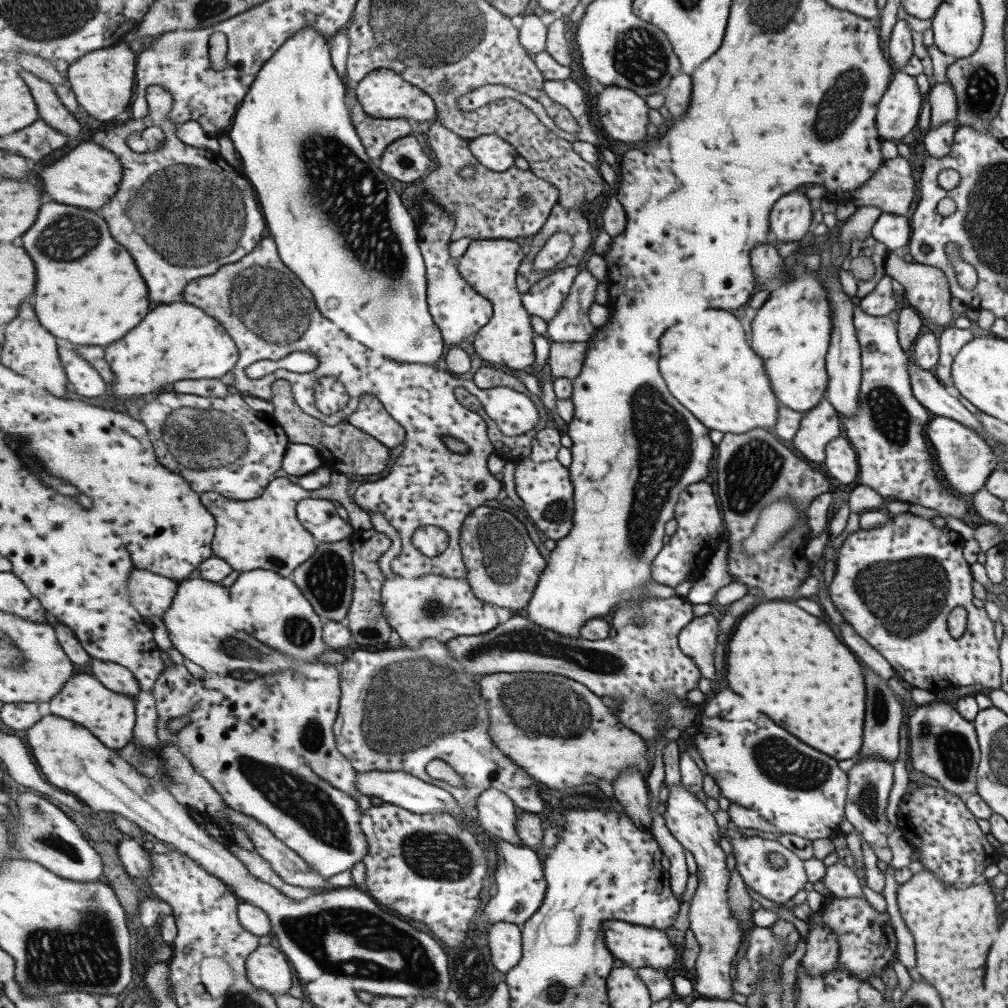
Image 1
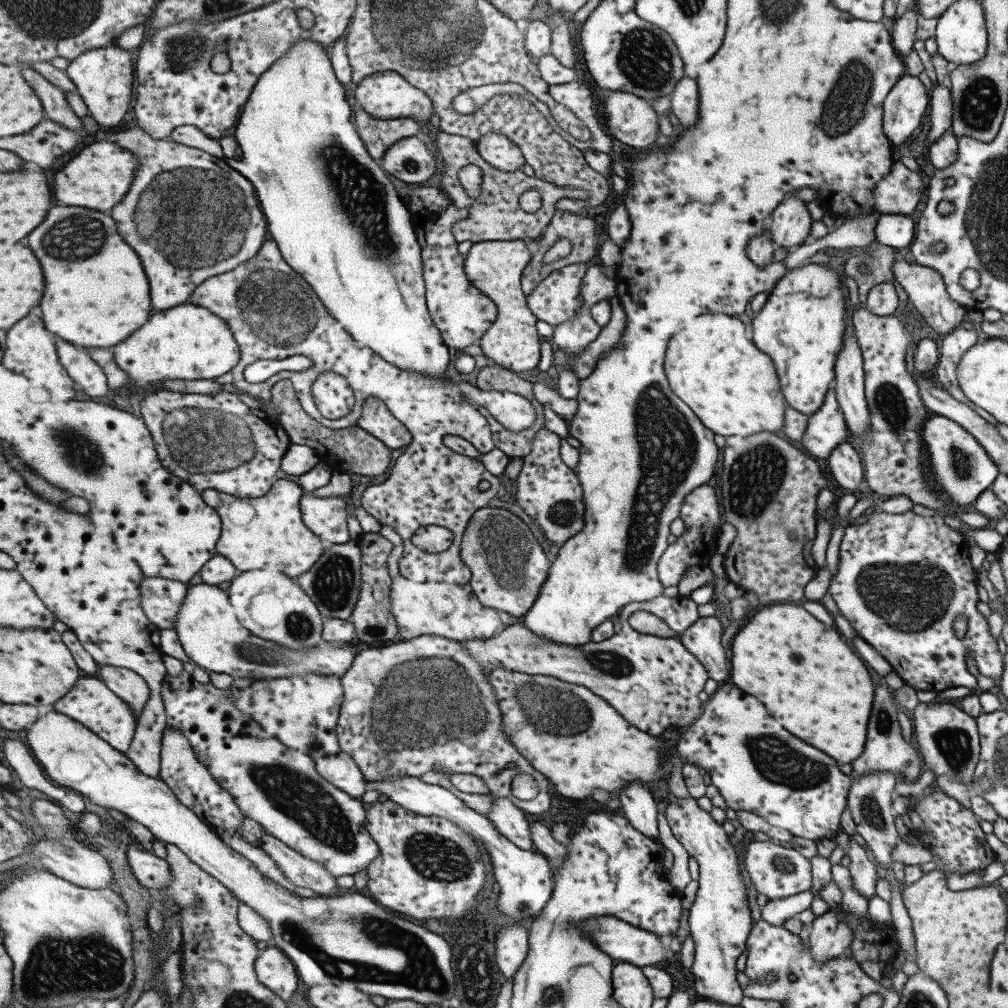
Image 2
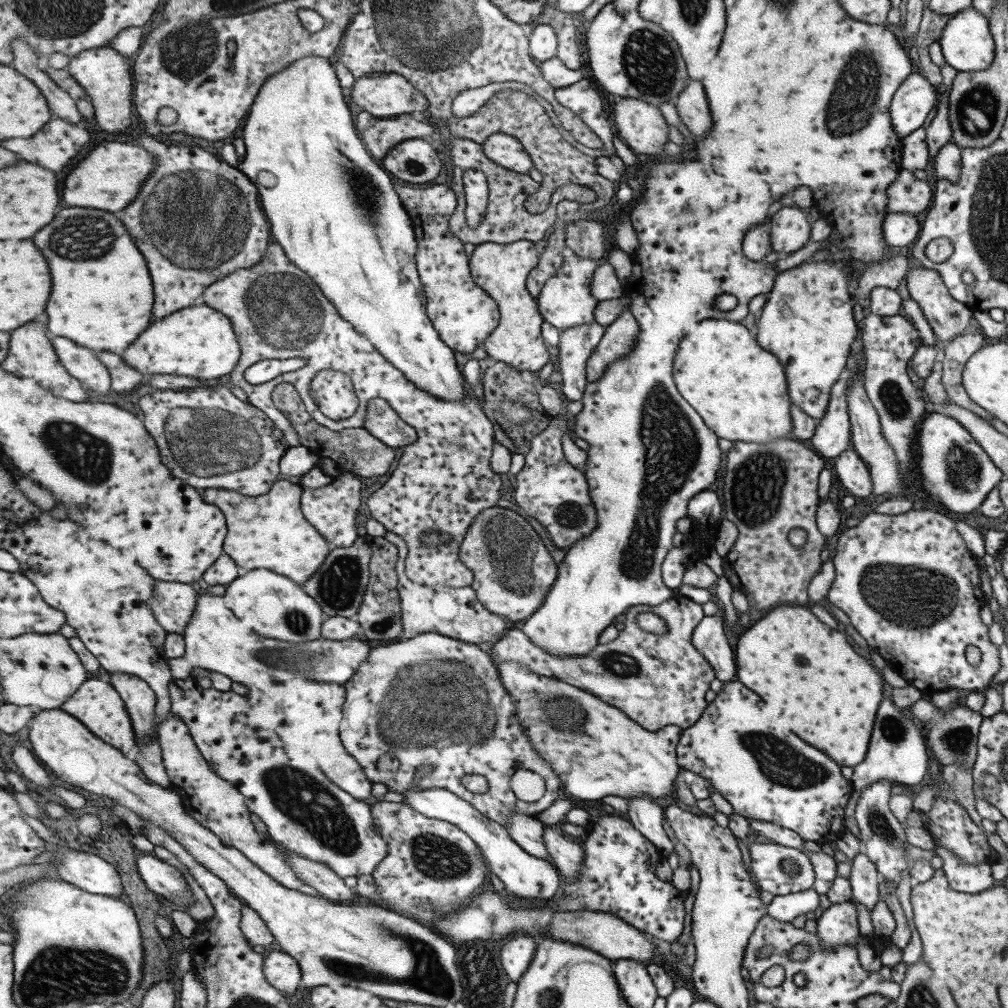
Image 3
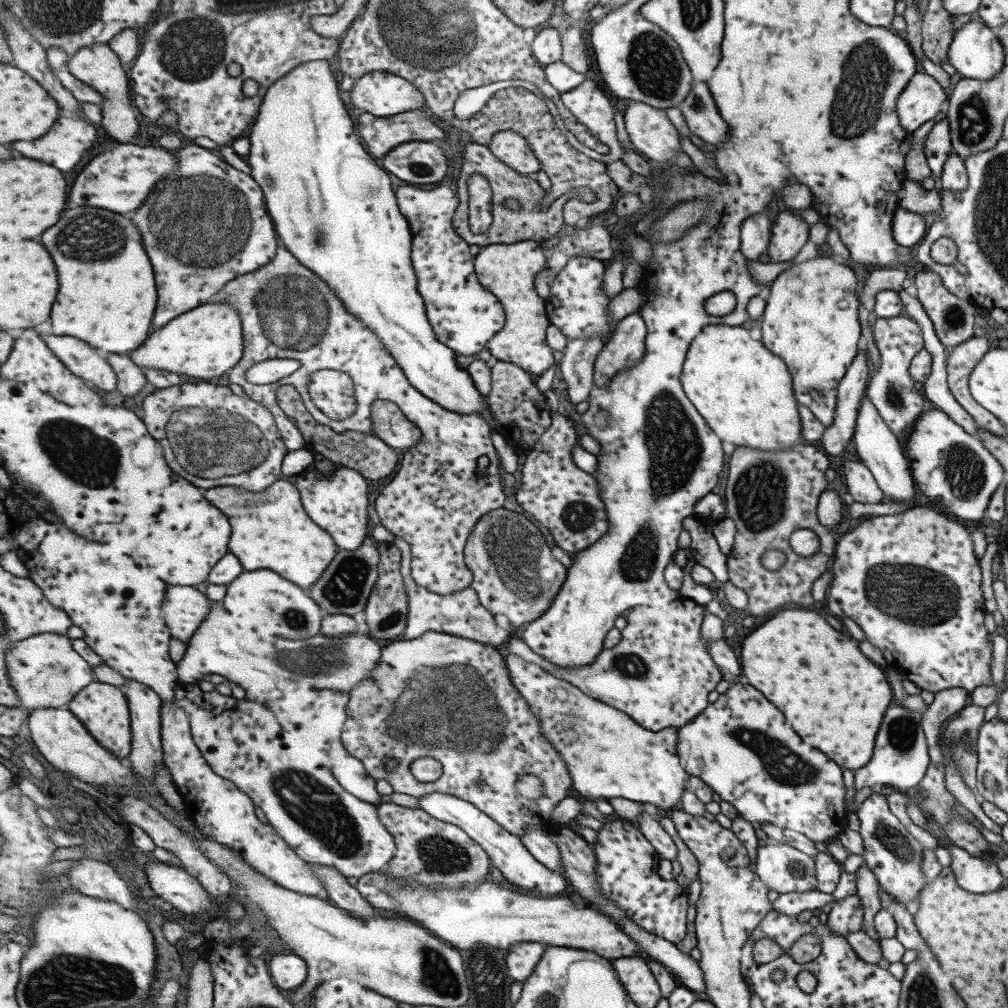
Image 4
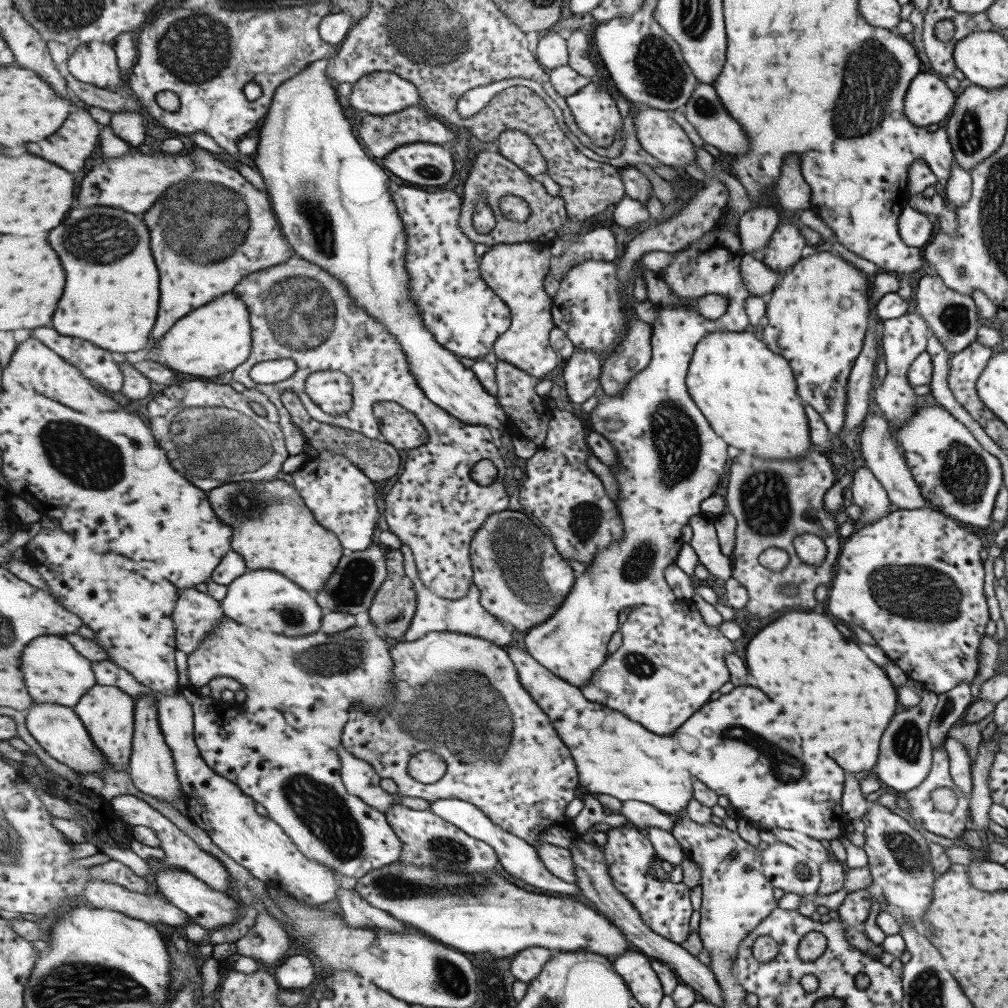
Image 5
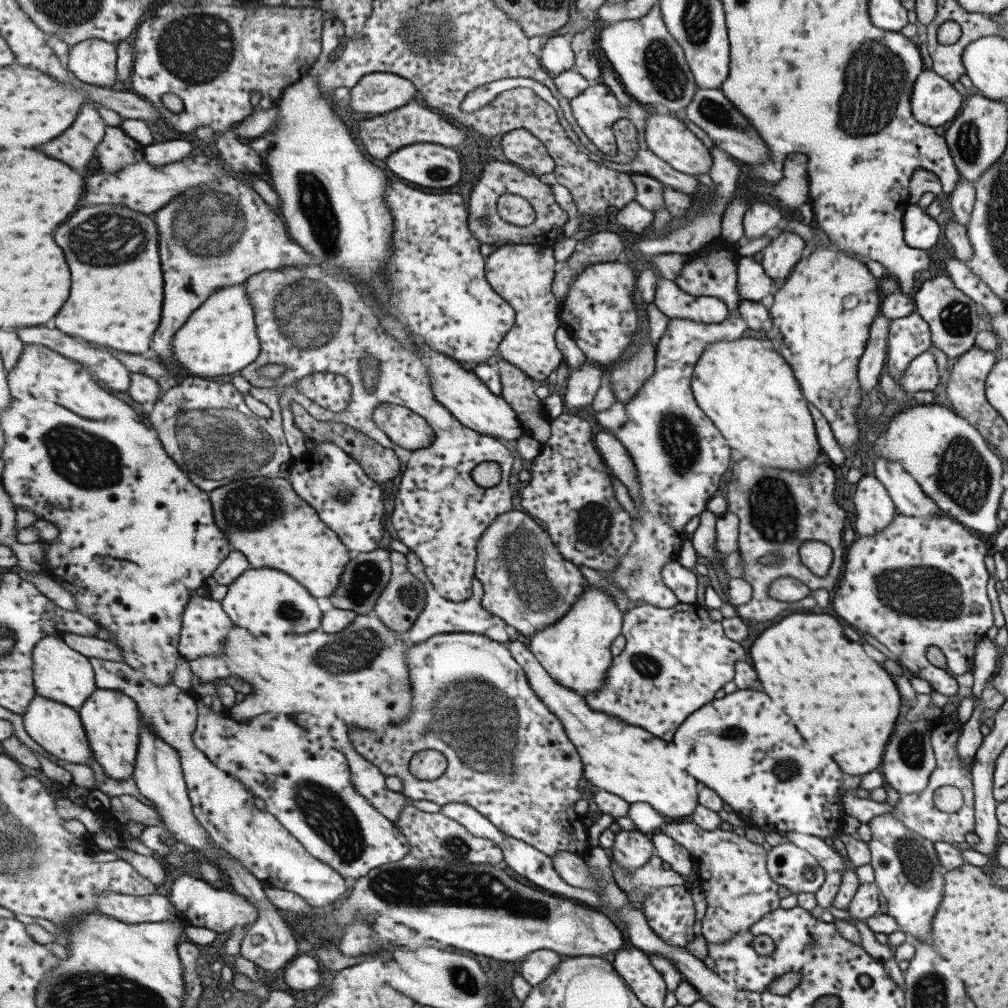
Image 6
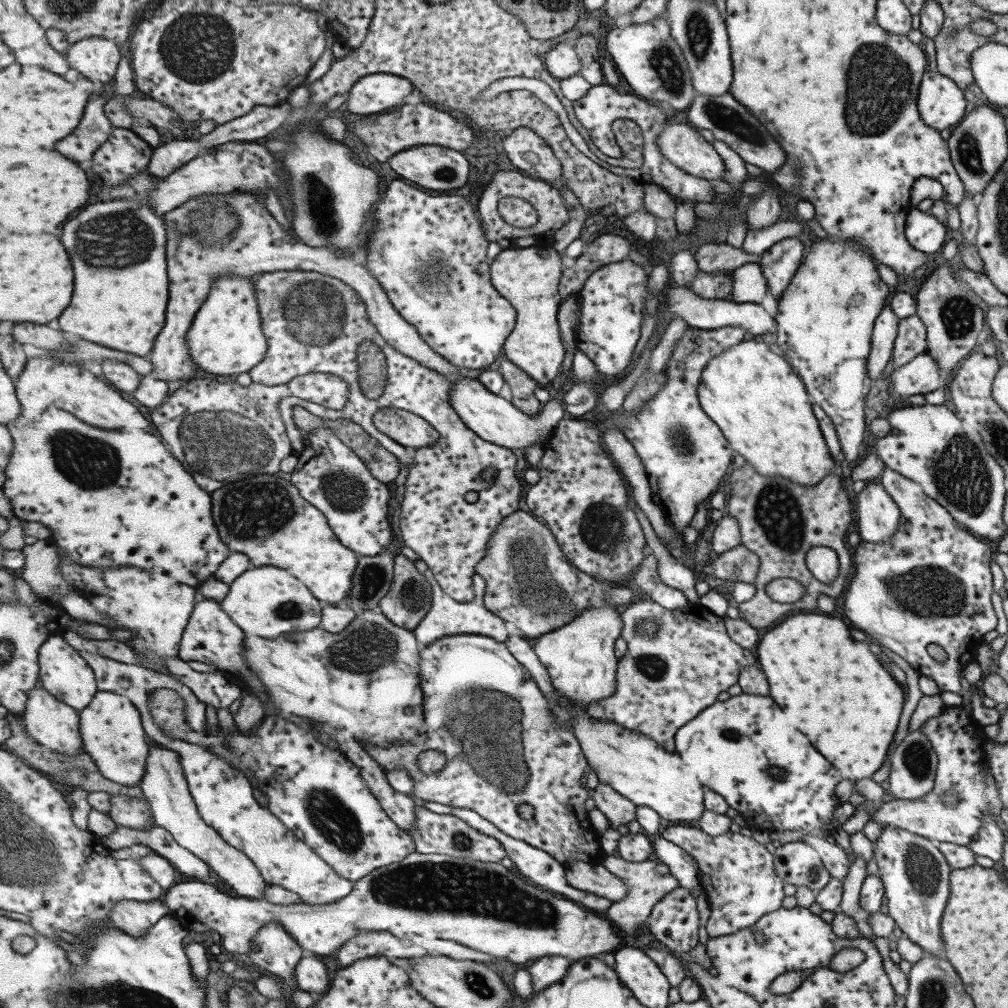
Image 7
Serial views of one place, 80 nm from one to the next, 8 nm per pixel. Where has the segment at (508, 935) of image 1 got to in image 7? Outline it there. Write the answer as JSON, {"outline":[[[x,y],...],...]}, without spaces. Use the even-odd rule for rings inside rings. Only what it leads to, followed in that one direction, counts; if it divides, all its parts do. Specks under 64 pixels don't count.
{"outline":[[[553,955],[532,961],[527,970],[533,977],[534,989],[538,993],[557,982],[563,982],[563,978],[569,976],[572,965],[571,959]]]}

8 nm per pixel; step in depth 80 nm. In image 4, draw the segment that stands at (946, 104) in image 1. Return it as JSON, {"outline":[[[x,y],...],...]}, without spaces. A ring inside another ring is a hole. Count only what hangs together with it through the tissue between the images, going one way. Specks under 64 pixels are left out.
{"outline":[[[946,116],[939,121],[935,121],[923,141],[926,163],[930,172],[935,176],[940,176],[946,154],[952,152],[947,121]]]}

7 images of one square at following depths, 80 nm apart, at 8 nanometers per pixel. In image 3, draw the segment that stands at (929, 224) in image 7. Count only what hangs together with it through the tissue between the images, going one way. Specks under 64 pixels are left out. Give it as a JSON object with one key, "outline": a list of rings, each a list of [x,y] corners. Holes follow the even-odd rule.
{"outline":[[[893,212],[884,217],[880,231],[889,246],[907,246],[917,238],[921,226],[915,215]]]}

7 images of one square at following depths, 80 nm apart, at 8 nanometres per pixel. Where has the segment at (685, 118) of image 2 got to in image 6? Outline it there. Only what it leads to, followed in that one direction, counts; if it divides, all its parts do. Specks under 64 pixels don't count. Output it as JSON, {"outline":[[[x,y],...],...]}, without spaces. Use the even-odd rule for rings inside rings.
{"outline":[[[701,90],[691,97],[690,104],[682,111],[689,122],[693,122],[707,134],[709,140],[717,148],[730,154],[738,161],[749,165],[764,163],[768,159],[767,147],[758,132],[749,121],[723,96],[721,90]]]}

